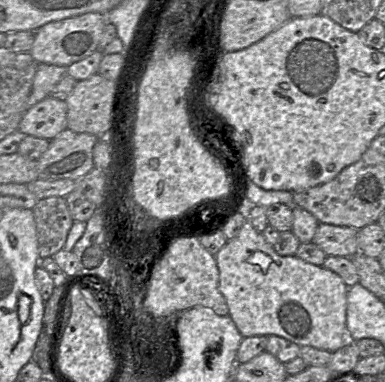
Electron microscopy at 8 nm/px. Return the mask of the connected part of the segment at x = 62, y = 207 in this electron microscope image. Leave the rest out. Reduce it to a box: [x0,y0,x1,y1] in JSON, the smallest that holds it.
[32,197,74,259]

